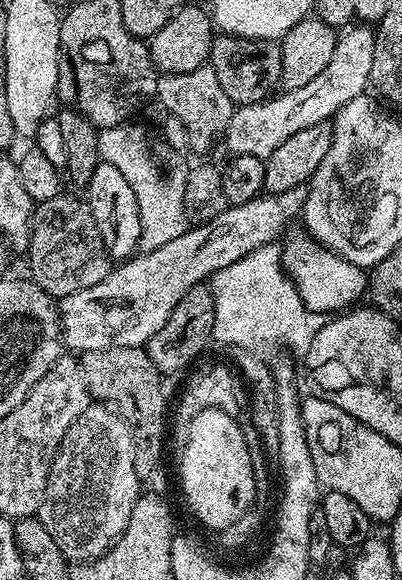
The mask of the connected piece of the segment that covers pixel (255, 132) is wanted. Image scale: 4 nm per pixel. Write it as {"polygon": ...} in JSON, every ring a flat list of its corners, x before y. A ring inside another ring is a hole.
{"polygon":[[355,23,346,30,347,33,338,38,333,47,333,59,329,59,329,67,321,71,305,87,276,92,265,101,255,105,240,105,229,119,225,142,228,154,253,155,266,159,289,139,296,131,305,127,313,127,313,123,331,121,335,113,349,99,357,99,368,92,373,67,373,47,375,46,375,29,363,23]]}

